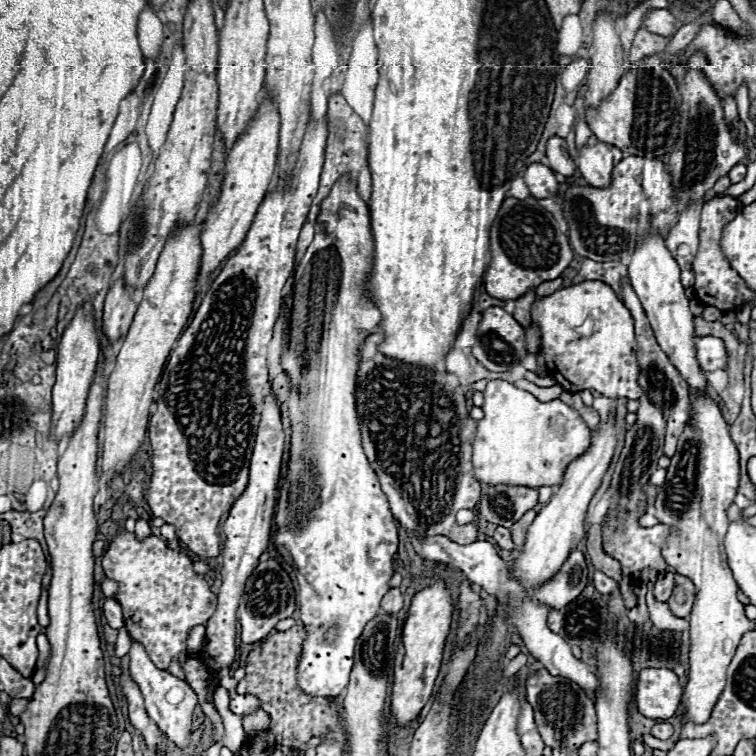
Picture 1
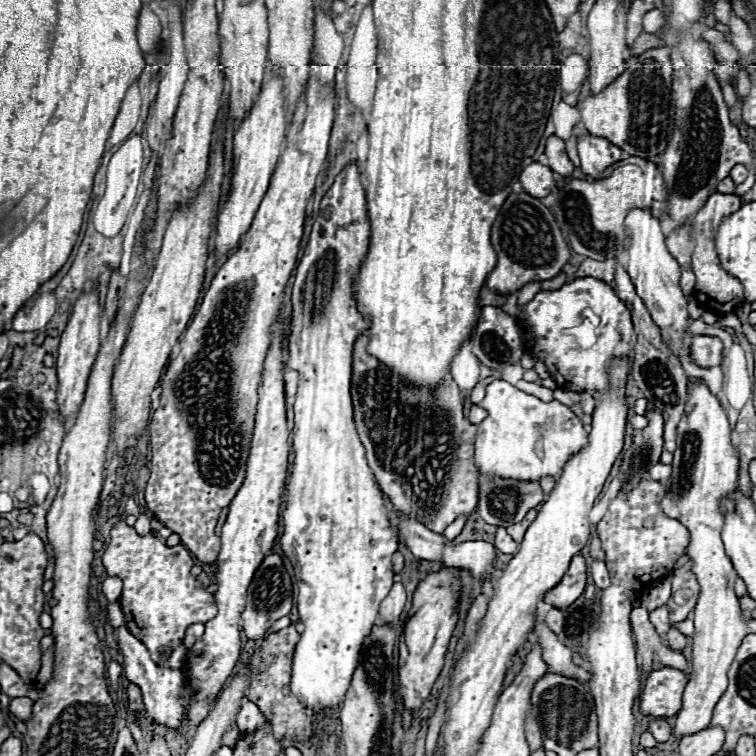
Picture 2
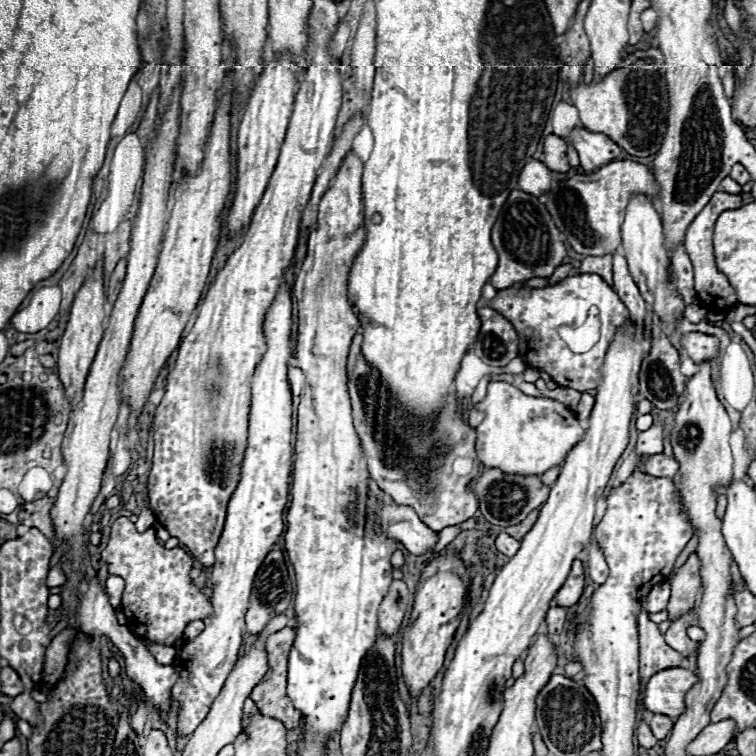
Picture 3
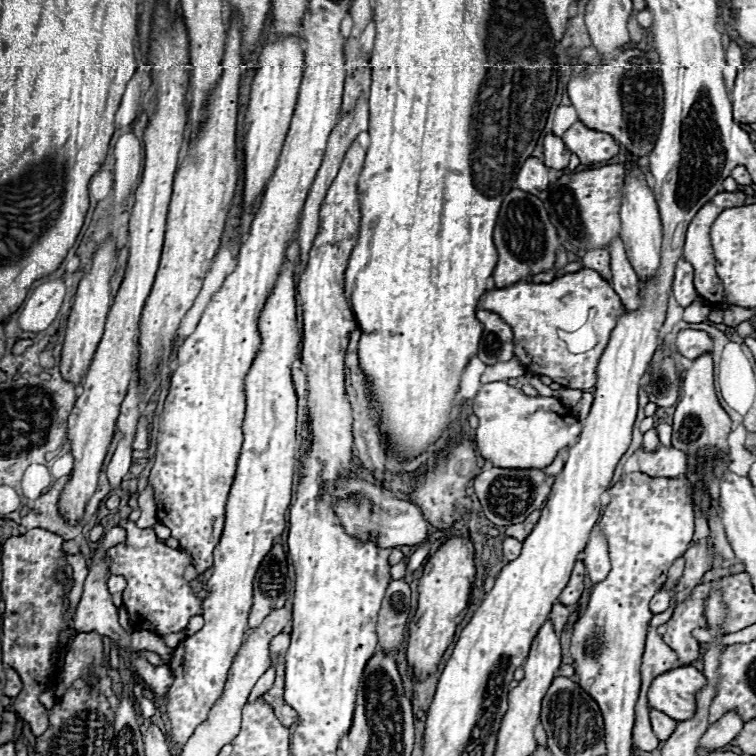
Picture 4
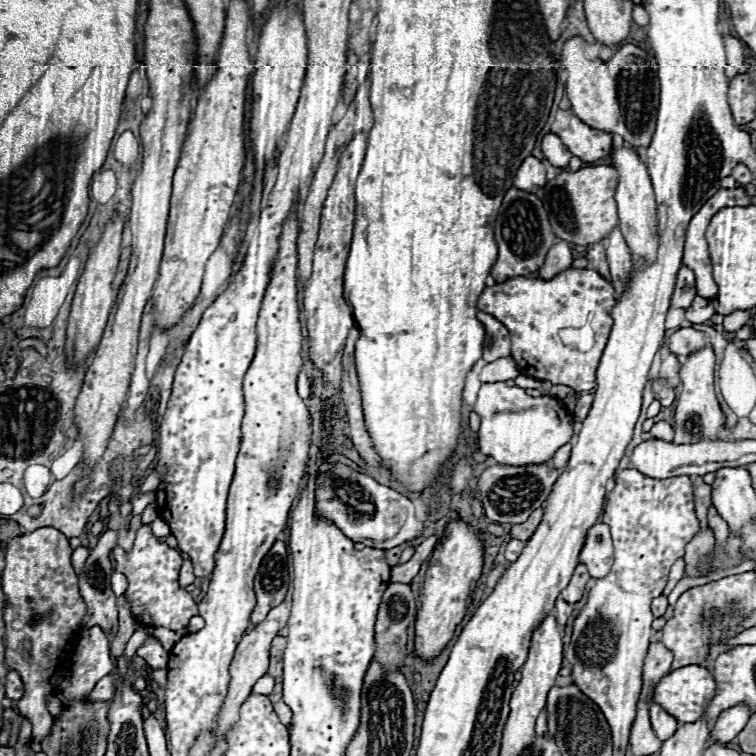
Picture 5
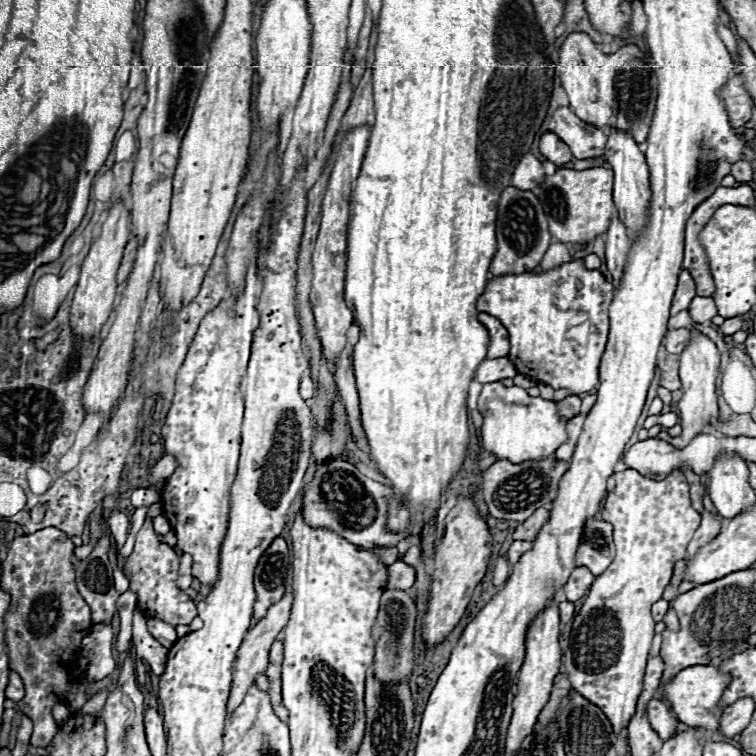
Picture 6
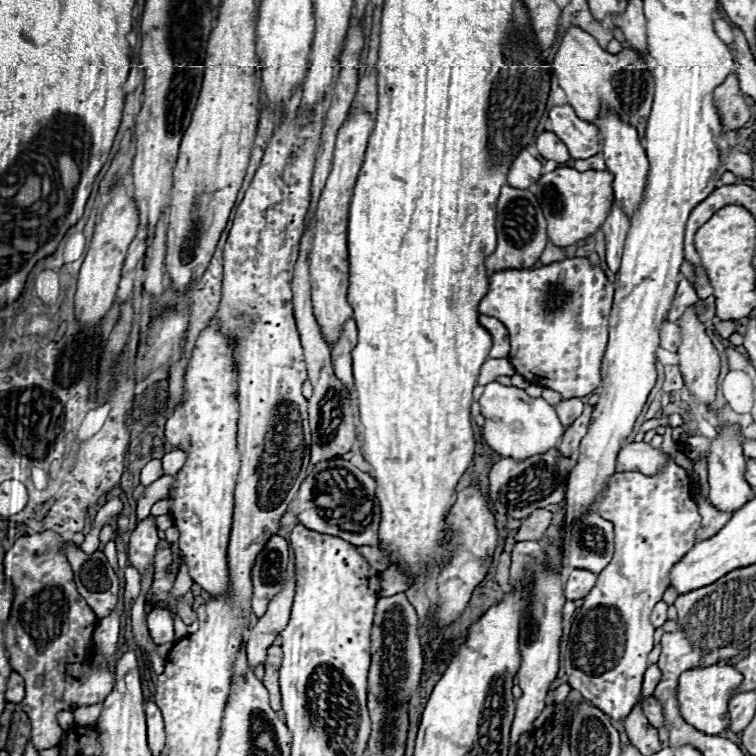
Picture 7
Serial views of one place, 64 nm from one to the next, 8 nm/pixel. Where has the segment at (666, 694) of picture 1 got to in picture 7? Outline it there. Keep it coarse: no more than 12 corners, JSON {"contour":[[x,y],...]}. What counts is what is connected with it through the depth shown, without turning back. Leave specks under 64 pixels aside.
{"contour":[[730,664],[684,672],[682,718],[706,734],[730,726],[744,676]]}

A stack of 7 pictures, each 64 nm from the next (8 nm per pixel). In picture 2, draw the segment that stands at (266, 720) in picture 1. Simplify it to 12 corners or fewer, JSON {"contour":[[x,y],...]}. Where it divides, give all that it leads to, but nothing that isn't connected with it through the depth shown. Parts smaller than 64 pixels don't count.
{"contour":[[245,698],[236,720],[246,734],[259,728],[266,718]]}

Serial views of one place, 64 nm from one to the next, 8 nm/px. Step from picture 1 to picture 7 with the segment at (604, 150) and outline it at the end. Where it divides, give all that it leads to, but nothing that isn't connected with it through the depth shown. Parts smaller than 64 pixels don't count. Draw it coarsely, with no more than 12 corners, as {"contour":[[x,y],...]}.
{"contour":[[552,106],[552,132],[574,160],[602,150],[598,126]]}

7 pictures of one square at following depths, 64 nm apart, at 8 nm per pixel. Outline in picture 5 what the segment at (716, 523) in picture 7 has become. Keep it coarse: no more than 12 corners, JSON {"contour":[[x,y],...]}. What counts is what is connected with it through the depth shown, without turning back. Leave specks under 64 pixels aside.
{"contour":[[712,528],[700,530],[686,546],[686,576],[698,576],[700,562],[714,548]]}

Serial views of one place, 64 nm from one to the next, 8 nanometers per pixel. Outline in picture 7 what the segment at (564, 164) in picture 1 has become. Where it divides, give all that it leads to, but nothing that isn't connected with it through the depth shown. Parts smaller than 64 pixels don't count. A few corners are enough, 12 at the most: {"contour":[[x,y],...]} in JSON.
{"contour":[[542,132],[536,148],[546,160],[570,160],[568,148],[554,132]]}

